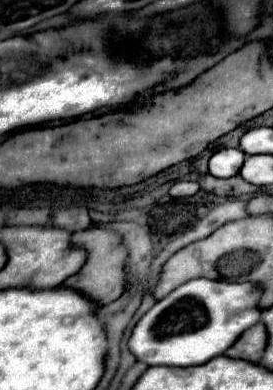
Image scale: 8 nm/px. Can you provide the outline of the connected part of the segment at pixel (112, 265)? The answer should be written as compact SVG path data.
M85 229L79 233L71 235L71 245L85 249L87 251L87 261L85 265L79 269L77 275L69 277L63 287L71 287L79 293L83 293L85 297L89 297L91 301L95 301L99 307L109 305L111 301L115 301L121 293L123 293L123 283L125 283L125 247L121 243L121 237L109 229Z

